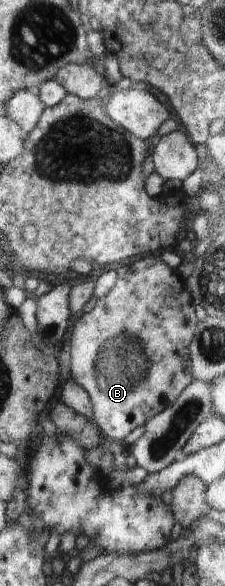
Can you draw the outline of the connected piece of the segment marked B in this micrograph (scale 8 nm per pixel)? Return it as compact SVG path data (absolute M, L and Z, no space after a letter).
M160 257L136 261L104 297L97 299L93 311L84 313L74 323L71 379L92 395L92 422L100 429L104 439L124 443L134 429L142 429L150 418L164 412L193 383L190 341L196 335L199 322L198 305L194 303L186 280L178 268L166 264Z

